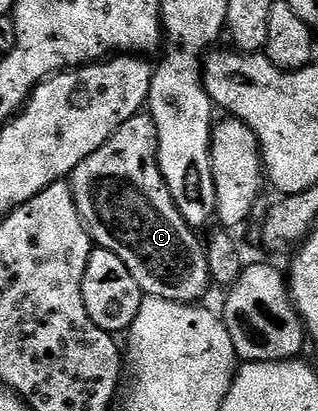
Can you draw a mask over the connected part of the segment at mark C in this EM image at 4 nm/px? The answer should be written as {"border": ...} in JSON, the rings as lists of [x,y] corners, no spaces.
{"border":[[[140,114],[129,118],[129,122],[122,124],[113,138],[101,146],[101,150],[89,154],[81,166],[72,170],[69,183],[75,205],[91,233],[92,241],[98,247],[117,254],[117,258],[129,266],[129,274],[137,278],[137,286],[141,286],[146,295],[183,304],[203,300],[201,298],[207,288],[212,287],[207,249],[204,241],[195,237],[198,236],[196,229],[187,224],[170,196],[169,186],[159,169],[158,134],[150,115]]]}

